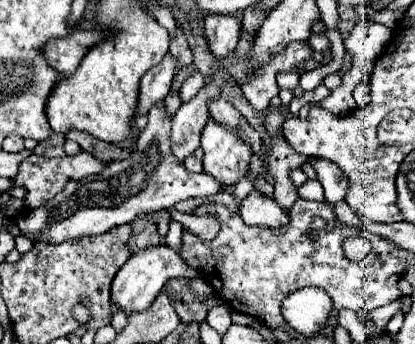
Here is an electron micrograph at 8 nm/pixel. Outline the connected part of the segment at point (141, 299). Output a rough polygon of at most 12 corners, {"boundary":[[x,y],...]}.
{"boundary":[[169,245],[133,253],[111,285],[125,313],[147,309],[171,279],[193,279]]}

